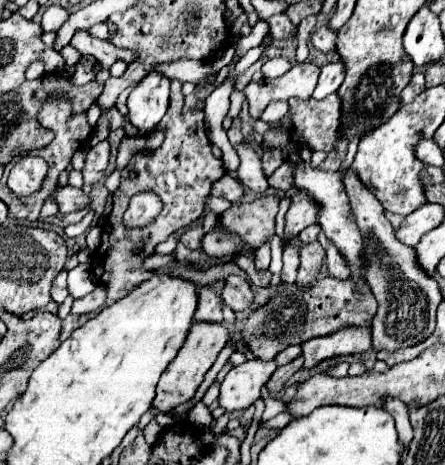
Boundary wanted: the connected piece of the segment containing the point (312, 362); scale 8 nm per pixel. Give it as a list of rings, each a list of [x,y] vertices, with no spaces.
[[[346,327],[340,329],[334,335],[316,337],[312,341],[304,343],[302,355],[304,355],[304,369],[316,367],[320,361],[338,357],[338,355],[356,355],[364,353],[372,347],[372,333],[370,329],[358,329],[358,327]]]

